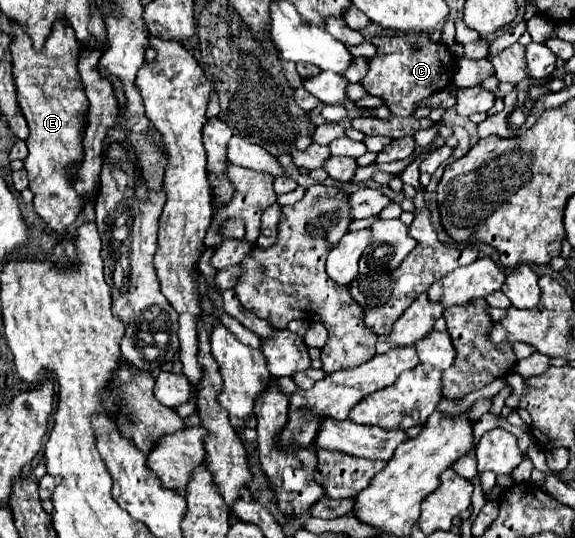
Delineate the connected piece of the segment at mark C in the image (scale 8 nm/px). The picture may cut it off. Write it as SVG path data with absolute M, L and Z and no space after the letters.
M428 34L378 36L372 40L372 44L378 48L378 52L374 58L370 58L370 70L362 80L362 86L372 96L382 98L386 106L392 110L394 118L398 120L352 120L352 128L362 130L368 136L402 138L402 136L414 136L418 130L434 126L434 122L430 122L428 118L422 118L422 120L414 118L412 116L414 106L452 82L458 70L456 58L442 44L430 42Z

